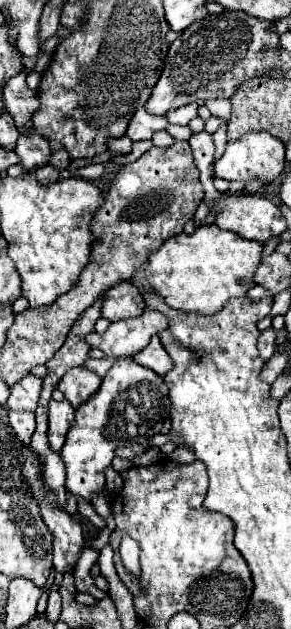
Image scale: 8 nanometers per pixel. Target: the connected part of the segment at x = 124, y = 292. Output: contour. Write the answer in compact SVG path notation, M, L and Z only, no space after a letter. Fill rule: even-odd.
M123 281L105 293L105 303L101 313L109 321L119 321L127 317L139 317L143 309L145 303L141 291L131 281Z

